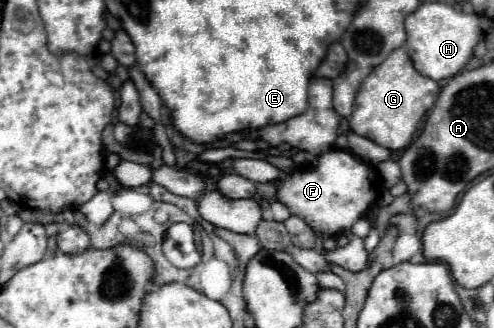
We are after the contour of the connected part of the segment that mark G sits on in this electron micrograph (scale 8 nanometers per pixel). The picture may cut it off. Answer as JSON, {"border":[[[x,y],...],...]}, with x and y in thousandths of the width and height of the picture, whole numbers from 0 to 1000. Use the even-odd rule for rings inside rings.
{"border":[[[808,143],[771,198],[763,198],[731,253],[715,351],[706,357],[706,387],[715,405],[735,412],[791,460],[820,454],[832,436],[836,405],[844,399],[856,351],[881,320],[885,290],[889,253],[844,223],[824,155]]]}

